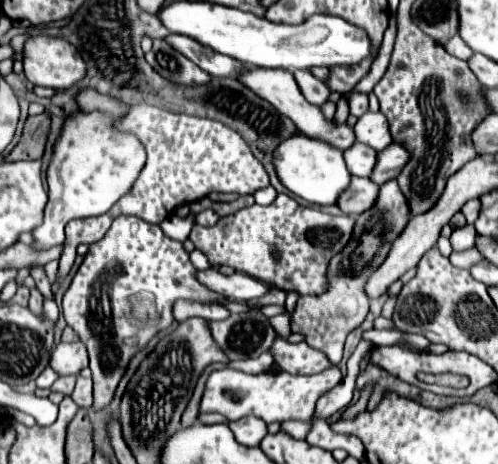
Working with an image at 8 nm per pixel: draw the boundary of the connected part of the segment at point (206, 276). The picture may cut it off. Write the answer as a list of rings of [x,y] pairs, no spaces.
[[[208,269],[208,271],[198,271],[198,279],[212,291],[238,301],[252,301],[270,293],[270,287],[264,281],[248,277],[246,273],[222,275],[218,273],[218,269]]]

